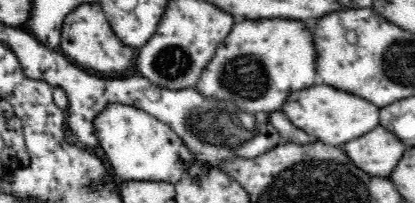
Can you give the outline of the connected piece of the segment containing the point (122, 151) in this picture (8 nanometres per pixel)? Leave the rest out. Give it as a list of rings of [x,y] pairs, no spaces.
[[[123,104],[105,106],[105,110],[101,110],[97,114],[93,125],[98,135],[98,145],[103,148],[115,174],[124,181],[165,181],[175,184],[181,177],[186,177],[188,168],[196,160],[194,154],[185,146],[182,138],[168,124],[134,106]]]

